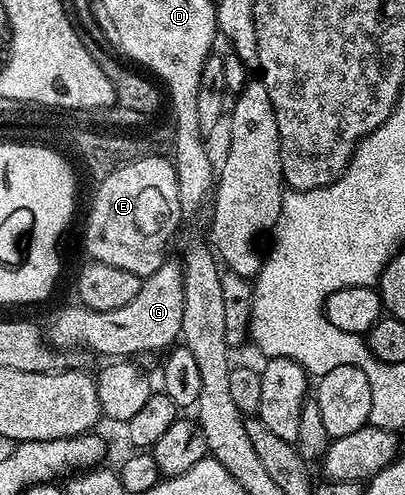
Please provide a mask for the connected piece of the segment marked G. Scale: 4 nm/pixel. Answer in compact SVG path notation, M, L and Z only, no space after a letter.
M165 262L154 274L143 277L138 294L118 310L94 310L83 306L64 308L46 328L47 339L61 350L87 349L104 358L136 358L139 352L171 349L182 330L184 305L184 269L179 263Z

